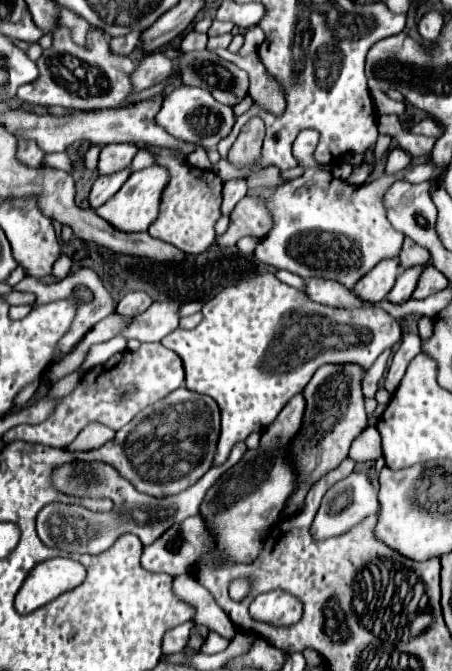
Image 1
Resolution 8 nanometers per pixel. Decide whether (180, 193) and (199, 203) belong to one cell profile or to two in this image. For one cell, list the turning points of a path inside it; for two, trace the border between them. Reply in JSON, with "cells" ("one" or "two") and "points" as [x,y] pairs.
{"cells":"one","points":[[193,193]]}

